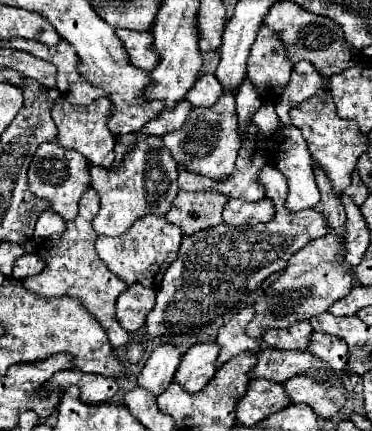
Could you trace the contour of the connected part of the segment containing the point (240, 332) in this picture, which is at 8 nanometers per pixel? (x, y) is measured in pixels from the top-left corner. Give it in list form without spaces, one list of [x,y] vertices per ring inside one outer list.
[[[247,304],[229,322],[225,322],[219,328],[217,342],[221,346],[221,352],[219,352],[219,358],[217,358],[217,366],[223,366],[227,360],[231,360],[239,352],[261,348],[261,344],[255,338],[247,338],[245,328],[251,322],[251,318],[253,318],[253,304]]]

